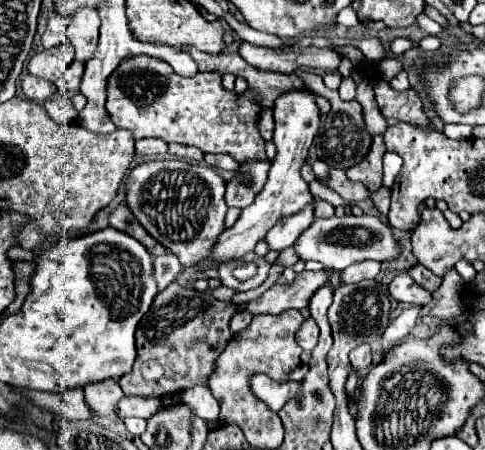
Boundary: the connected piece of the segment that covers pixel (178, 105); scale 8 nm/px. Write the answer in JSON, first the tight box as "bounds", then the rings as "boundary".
{"bounds":[107,55,267,163],"boundary":[[[133,55],[121,61],[121,65],[111,73],[107,83],[107,113],[117,127],[133,131],[133,139],[155,137],[165,143],[183,143],[201,149],[203,153],[229,153],[237,163],[249,159],[267,159],[265,139],[259,133],[259,115],[267,111],[251,91],[237,93],[227,91],[221,83],[221,75],[213,71],[199,71],[193,77],[183,77],[173,71],[173,67],[161,59],[149,55]]]}

